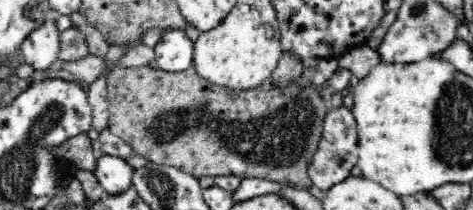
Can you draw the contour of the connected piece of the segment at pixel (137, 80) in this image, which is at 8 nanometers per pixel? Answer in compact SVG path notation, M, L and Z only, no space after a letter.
M118 64L107 73L107 128L132 146L134 154L142 155L155 164L184 170L197 178L202 175L258 178L310 189L313 183L308 168L319 149L324 118L329 110L317 85L304 86L299 78L282 87L269 78L254 89L232 89L205 80L193 66L172 73L148 65L124 67Z

